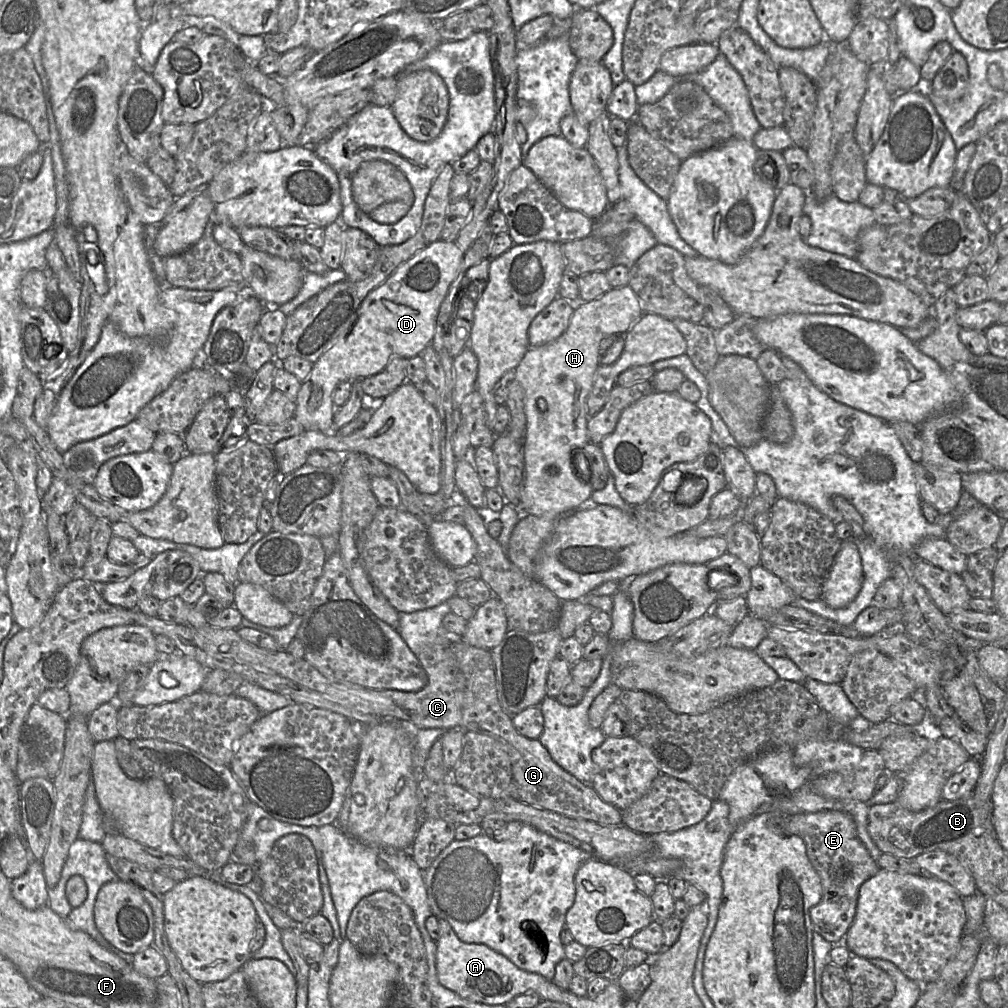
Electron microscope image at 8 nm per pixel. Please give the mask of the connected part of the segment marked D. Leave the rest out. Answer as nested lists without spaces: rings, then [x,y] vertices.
[[[439,239],[400,265],[383,283],[365,296],[353,314],[350,325],[340,332],[332,341],[331,347],[313,363],[310,374],[301,383],[294,417],[305,431],[332,432],[335,410],[332,395],[340,382],[352,382],[377,374],[394,357],[409,359],[422,355],[423,350],[432,342],[441,303],[458,274],[464,254],[455,241]]]

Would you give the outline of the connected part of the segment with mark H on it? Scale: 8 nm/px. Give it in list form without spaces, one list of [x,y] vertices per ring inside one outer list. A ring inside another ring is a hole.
[[[629,285],[618,288],[611,288],[607,293],[605,293],[601,297],[590,302],[584,303],[579,308],[575,309],[566,331],[557,340],[551,343],[548,343],[540,347],[531,347],[525,354],[520,364],[514,370],[513,372],[514,379],[516,379],[521,384],[525,391],[525,407],[527,418],[526,433],[523,440],[524,486],[522,489],[522,499],[520,500],[519,508],[519,510],[523,514],[531,514],[543,517],[560,517],[580,507],[586,507],[590,503],[591,494],[594,490],[592,489],[589,483],[585,482],[578,476],[576,463],[582,458],[579,458],[577,460],[576,455],[579,454],[579,452],[581,452],[581,449],[584,446],[591,442],[588,431],[588,420],[590,417],[588,415],[587,409],[587,399],[592,390],[597,369],[600,366],[600,343],[605,337],[614,334],[625,335],[632,328],[632,326],[642,317],[643,314],[644,312],[641,308],[640,301],[635,292],[633,291],[633,289]]]

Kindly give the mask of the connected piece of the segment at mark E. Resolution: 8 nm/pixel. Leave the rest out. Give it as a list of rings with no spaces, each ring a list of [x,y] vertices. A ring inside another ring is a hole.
[[[826,810],[790,815],[785,817],[785,829],[804,840],[807,856],[820,877],[822,898],[809,911],[813,932],[835,943],[854,921],[861,885],[876,875],[880,867],[858,837],[855,821],[845,812]]]

